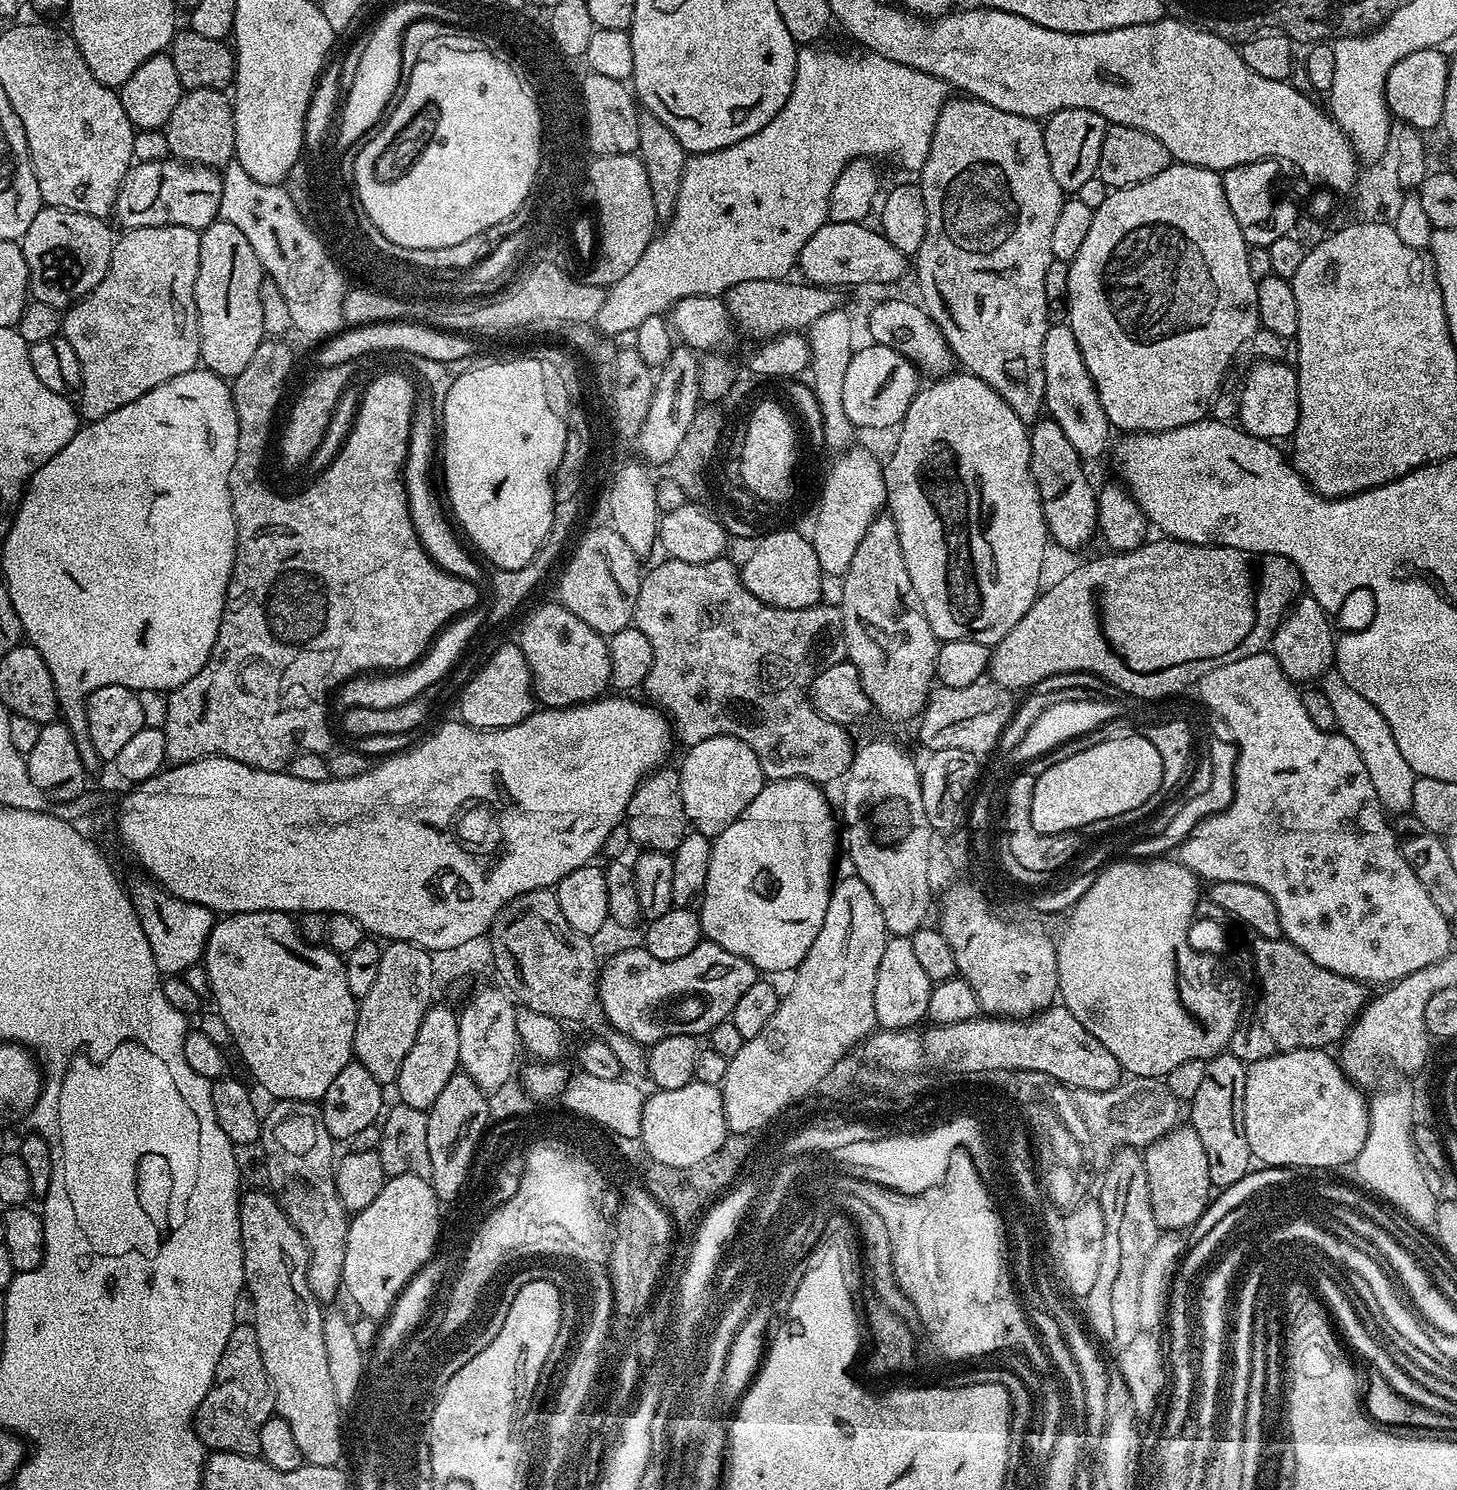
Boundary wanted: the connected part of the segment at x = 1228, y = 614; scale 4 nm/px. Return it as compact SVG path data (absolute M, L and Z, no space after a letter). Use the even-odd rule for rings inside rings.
M1171 538L1159 539L1149 539L1133 552L1107 554L1108 556L1100 556L1097 560L1088 560L1085 564L1070 569L1057 584L1052 584L1049 588L1047 585L1037 596L1034 606L1030 606L1030 610L1022 614L1022 622L1018 622L1018 626L1014 626L1014 630L1010 630L1010 634L1006 634L1006 638L999 640L991 649L992 660L987 671L991 683L1009 690L1032 690L1043 685L1040 683L1051 676L1064 676L1067 672L1093 672L1128 696L1137 696L1140 700L1160 700L1163 696L1172 696L1175 692L1190 687L1191 684L1193 687L1207 672L1218 666L1238 662L1238 658L1250 658L1265 651L1272 643L1272 635L1284 621L1284 615L1296 603L1302 592L1300 572L1294 566L1294 562L1278 554L1243 552L1237 548L1223 548L1217 544L1191 544L1185 540Z

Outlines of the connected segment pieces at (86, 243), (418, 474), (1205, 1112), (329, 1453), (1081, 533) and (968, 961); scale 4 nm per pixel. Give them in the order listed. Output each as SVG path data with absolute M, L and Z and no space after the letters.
M44 206L38 214L34 214L30 230L26 230L23 240L19 241L28 267L28 290L32 300L46 302L46 306L64 310L82 299L90 290L94 290L94 286L98 286L102 278L106 278L106 270L110 270L114 235L104 224L107 223L101 217L65 208Z
M421 383L416 388L416 405L412 411L412 437L408 440L408 459L404 466L404 486L408 490L408 505L414 522L414 530L426 554L430 554L430 558L439 568L463 580L476 582L479 581L480 568L472 561L473 553L467 547L464 549L460 545L461 537L449 513L441 505L441 497L446 493L442 444L438 439L441 432L442 424L438 419L434 402L431 400L430 386Z
M1223 1052L1213 1056L1207 1061L1205 1078L1201 1081L1199 1089L1189 1101L1190 1108L1190 1126L1198 1134L1202 1141L1202 1148L1206 1153L1206 1160L1209 1165L1210 1178L1213 1187L1221 1188L1226 1185L1233 1185L1238 1182L1239 1178L1251 1169L1252 1155L1249 1150L1249 1143L1246 1141L1245 1124L1244 1124L1244 1098L1245 1098L1245 1074L1247 1065L1243 1060L1231 1052Z
M245 1191L240 1198L240 1241L244 1259L244 1282L247 1295L252 1295L251 1319L256 1329L258 1350L262 1354L262 1366L270 1378L270 1386L276 1399L275 1415L290 1422L290 1430L302 1449L305 1461L318 1466L336 1466L341 1463L340 1455L344 1452L344 1440L340 1437L342 1405L334 1394L330 1365L326 1363L326 1342L322 1338L325 1309L310 1290L308 1247L302 1234L298 1234L298 1230L280 1207L280 1201L275 1195L264 1192Z
M1051 418L1037 419L1028 433L1030 438L1030 470L1042 502L1044 520L1053 545L1060 548L1080 548L1091 536L1097 535L1096 498L1097 489L1092 489L1084 473L1085 461L1074 450L1070 438L1062 434L1062 426Z
M948 900L940 902L940 921L938 927L954 952L956 971L964 979L975 997L978 998L981 1011L985 1015L997 1018L1023 1019L1051 1007L1057 999L1057 952L1053 937L1045 931L1042 934L1018 928L1004 926L990 916L981 900Z

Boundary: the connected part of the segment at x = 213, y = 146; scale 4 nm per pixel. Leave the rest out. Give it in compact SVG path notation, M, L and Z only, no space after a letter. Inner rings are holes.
M194 88L185 91L174 114L162 131L168 151L175 159L186 164L203 164L205 168L219 169L233 159L236 150L234 114L231 99L218 88Z

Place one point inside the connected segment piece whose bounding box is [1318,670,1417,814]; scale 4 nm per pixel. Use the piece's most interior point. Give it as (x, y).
(1356, 720)

